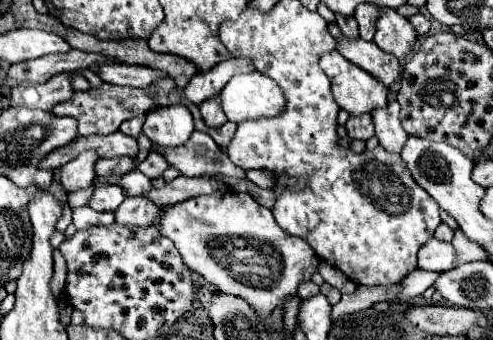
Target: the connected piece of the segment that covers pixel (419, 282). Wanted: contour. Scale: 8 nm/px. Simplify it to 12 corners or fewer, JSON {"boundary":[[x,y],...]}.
{"boundary":[[415,269],[399,283],[397,301],[423,295],[439,273]]}

